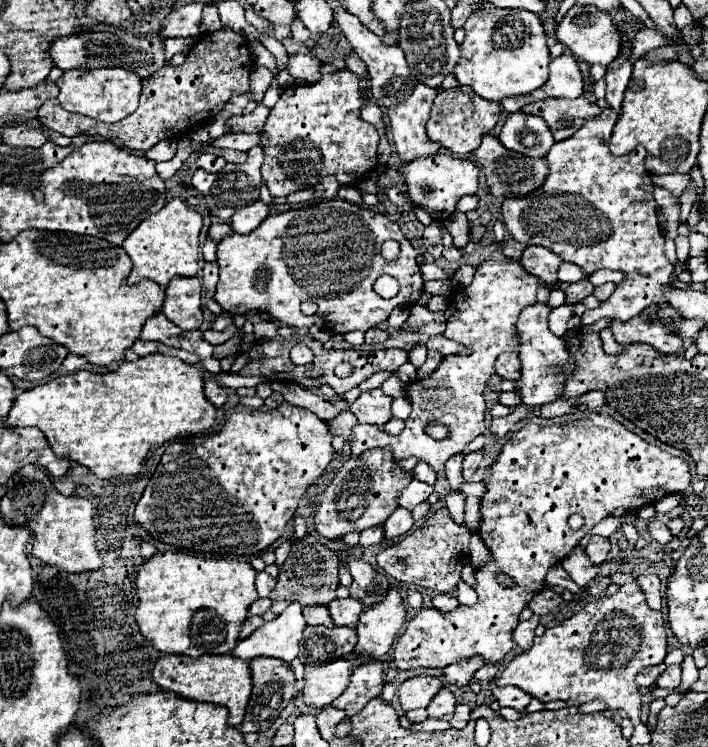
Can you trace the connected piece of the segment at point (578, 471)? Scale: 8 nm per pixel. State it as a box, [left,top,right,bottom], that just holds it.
[396,414,690,670]

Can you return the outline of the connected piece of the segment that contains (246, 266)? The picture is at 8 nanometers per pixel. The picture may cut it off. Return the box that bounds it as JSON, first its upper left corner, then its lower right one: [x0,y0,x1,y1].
[216,198,422,332]

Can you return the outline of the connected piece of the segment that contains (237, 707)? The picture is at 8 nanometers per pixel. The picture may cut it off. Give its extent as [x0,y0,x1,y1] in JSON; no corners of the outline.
[152,654,252,726]

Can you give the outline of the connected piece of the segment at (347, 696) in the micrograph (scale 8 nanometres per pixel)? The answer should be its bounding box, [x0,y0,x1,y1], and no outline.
[332,658,382,714]

